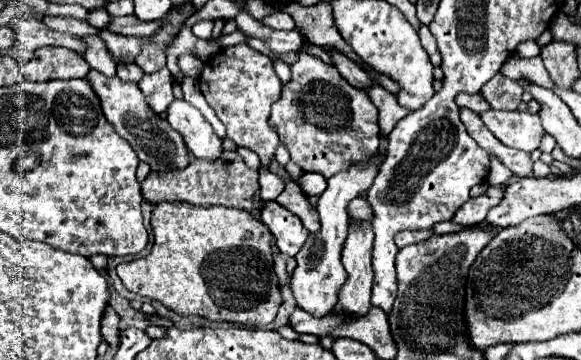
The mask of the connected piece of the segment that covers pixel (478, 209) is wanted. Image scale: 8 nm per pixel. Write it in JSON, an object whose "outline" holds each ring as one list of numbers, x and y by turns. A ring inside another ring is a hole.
{"outline":[[490,185,484,195,466,201,456,211,456,215,454,215,452,221,454,223,460,223,460,225,476,225,476,223,482,223,484,221,484,215,488,213,488,209,492,209,496,203,502,201,504,191,506,191,504,185]]}

